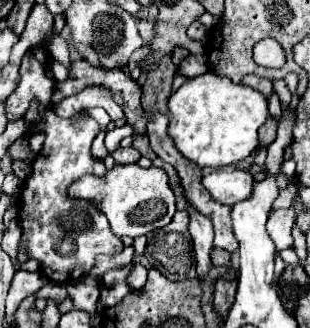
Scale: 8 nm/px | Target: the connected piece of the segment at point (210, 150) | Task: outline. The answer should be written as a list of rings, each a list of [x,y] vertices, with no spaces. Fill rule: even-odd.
[[[212,71],[188,79],[168,99],[168,135],[174,147],[198,167],[226,167],[246,159],[258,145],[258,127],[268,119],[268,101],[262,93],[236,85]]]

